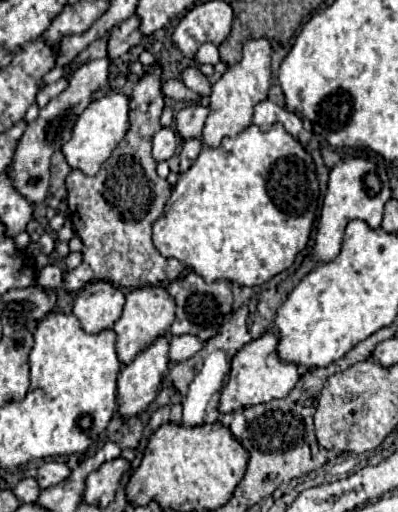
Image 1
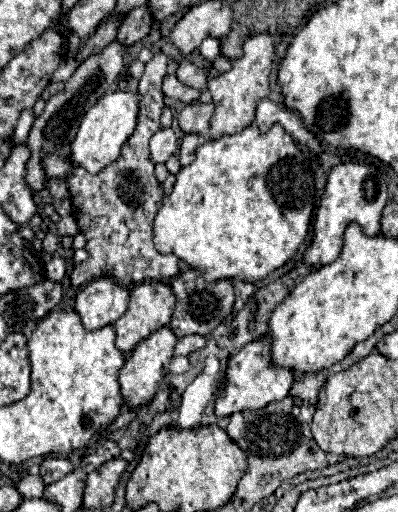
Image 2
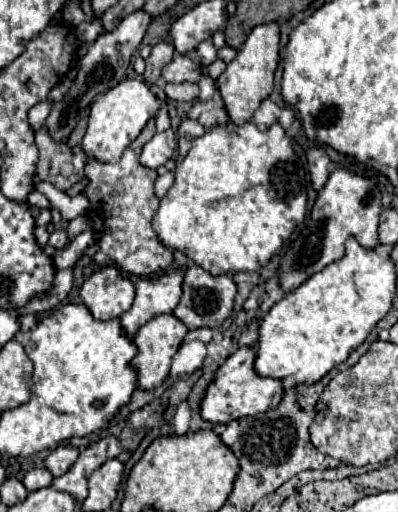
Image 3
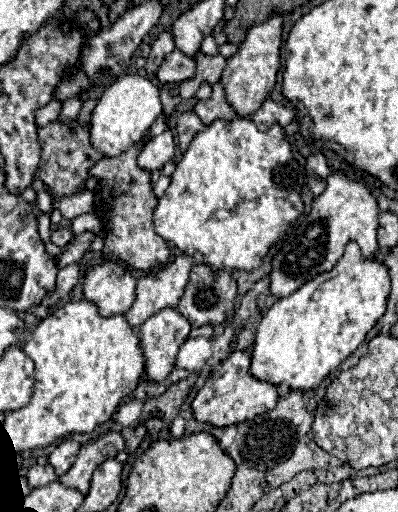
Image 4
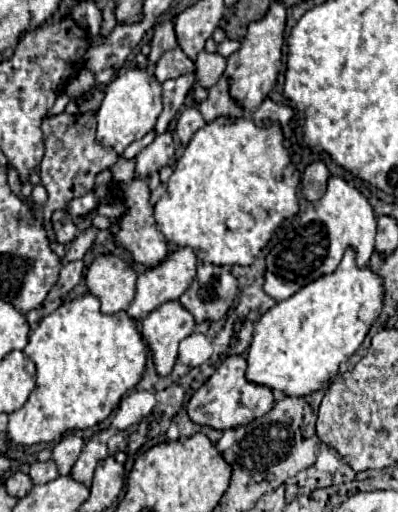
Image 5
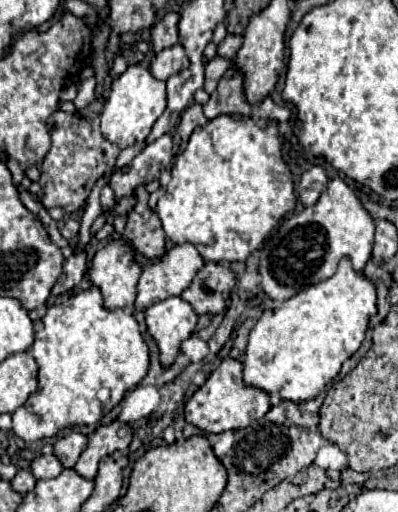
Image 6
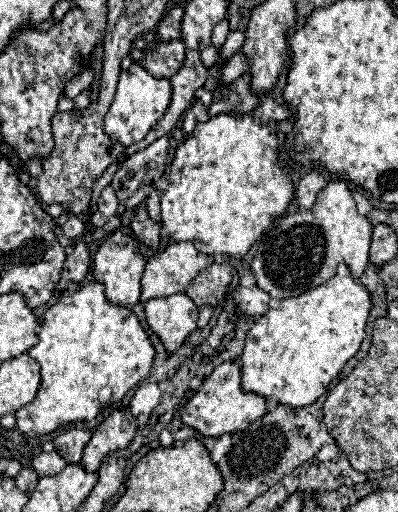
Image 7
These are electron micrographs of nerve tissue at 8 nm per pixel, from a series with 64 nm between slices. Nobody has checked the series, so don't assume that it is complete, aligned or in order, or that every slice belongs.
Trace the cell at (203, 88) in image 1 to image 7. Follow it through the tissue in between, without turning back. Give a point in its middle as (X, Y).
(168, 58)

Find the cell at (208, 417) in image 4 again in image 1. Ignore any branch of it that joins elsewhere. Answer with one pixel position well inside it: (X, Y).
(258, 376)

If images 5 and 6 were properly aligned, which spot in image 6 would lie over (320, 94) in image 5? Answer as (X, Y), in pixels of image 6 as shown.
(320, 94)

